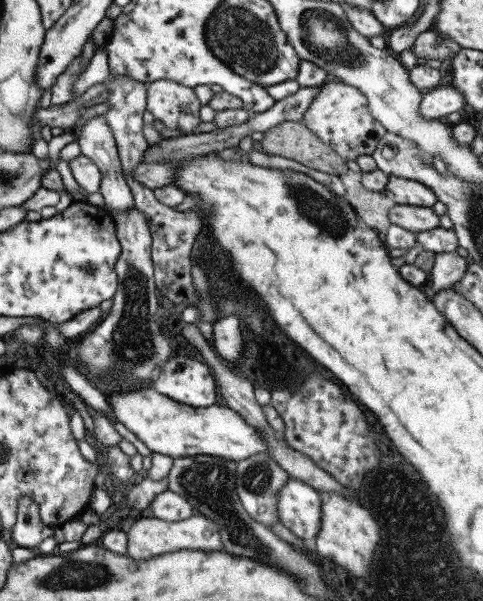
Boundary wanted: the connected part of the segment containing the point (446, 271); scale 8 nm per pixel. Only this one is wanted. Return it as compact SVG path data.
M456 251L436 253L429 275L433 289L437 291L453 287L466 274L465 257Z

